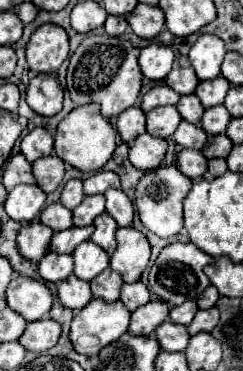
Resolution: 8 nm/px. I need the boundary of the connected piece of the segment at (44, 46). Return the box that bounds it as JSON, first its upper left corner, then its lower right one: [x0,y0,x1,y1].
[26,24,68,74]

